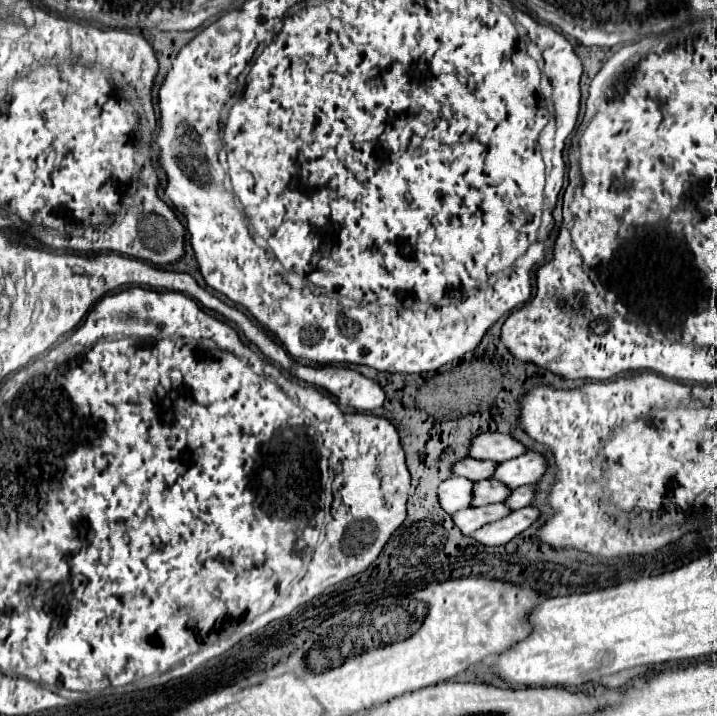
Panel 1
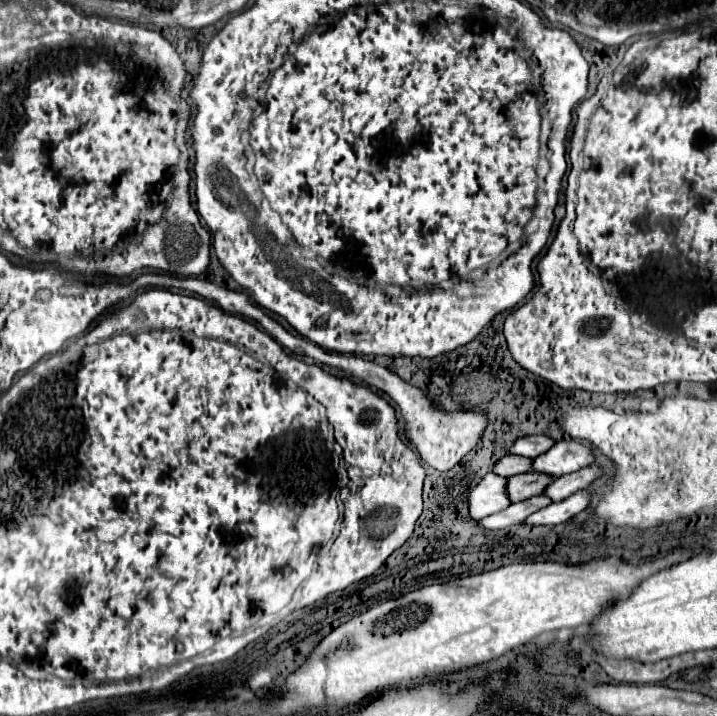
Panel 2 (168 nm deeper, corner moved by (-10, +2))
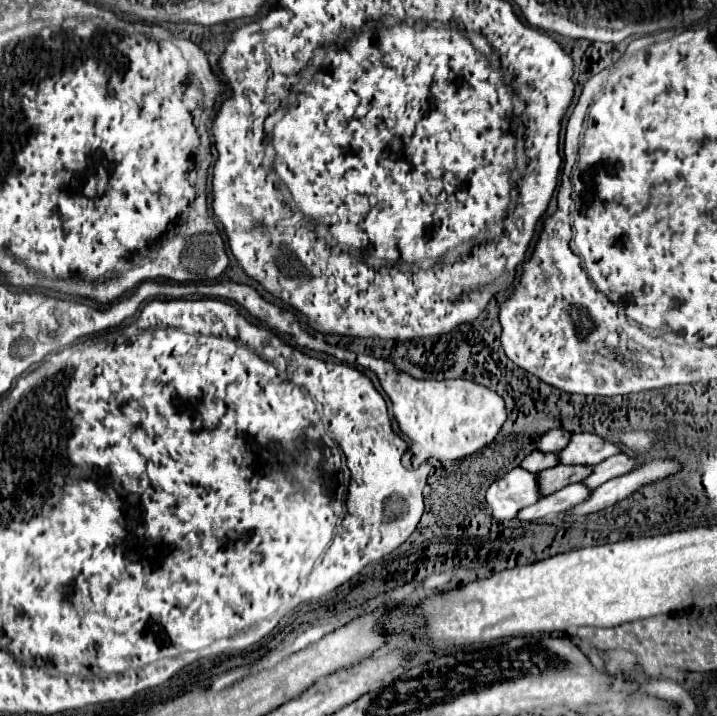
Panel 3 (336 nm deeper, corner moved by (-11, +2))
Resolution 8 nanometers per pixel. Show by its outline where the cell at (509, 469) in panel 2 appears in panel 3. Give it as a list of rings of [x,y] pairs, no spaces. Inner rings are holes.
[[[536,450],[536,452],[532,452],[532,454],[528,454],[528,456],[524,458],[522,468],[532,470],[532,472],[542,472],[542,470],[552,468],[552,466],[558,466],[558,464],[560,464],[558,454],[548,454],[548,452]]]

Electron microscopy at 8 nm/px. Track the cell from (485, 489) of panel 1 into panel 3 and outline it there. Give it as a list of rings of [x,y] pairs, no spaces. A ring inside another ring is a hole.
[[[560,464],[548,470],[540,472],[540,494],[548,496],[552,492],[562,490],[568,484],[576,484],[582,482],[584,478],[588,478],[592,474],[592,466],[578,466],[578,464]]]

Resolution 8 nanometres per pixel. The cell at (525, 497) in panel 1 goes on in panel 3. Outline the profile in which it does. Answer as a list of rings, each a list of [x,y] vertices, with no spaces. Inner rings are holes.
[[[620,452],[620,454],[612,456],[612,458],[600,462],[598,466],[594,466],[592,476],[588,476],[588,478],[584,480],[584,484],[586,484],[588,488],[596,488],[596,486],[600,486],[602,482],[608,482],[610,478],[616,478],[616,476],[622,476],[622,474],[634,470],[640,462],[642,462],[640,458],[634,458],[634,456],[628,456],[628,454]]]

